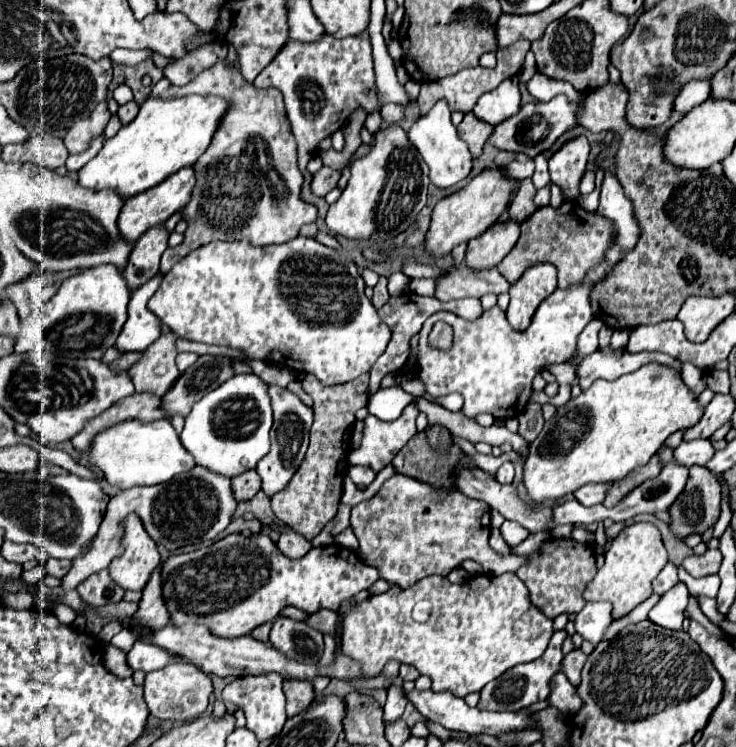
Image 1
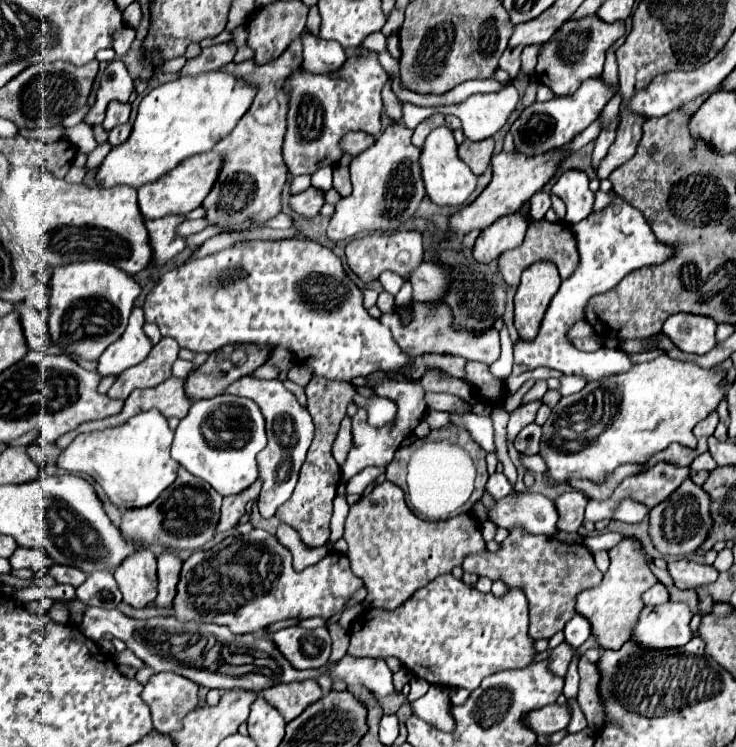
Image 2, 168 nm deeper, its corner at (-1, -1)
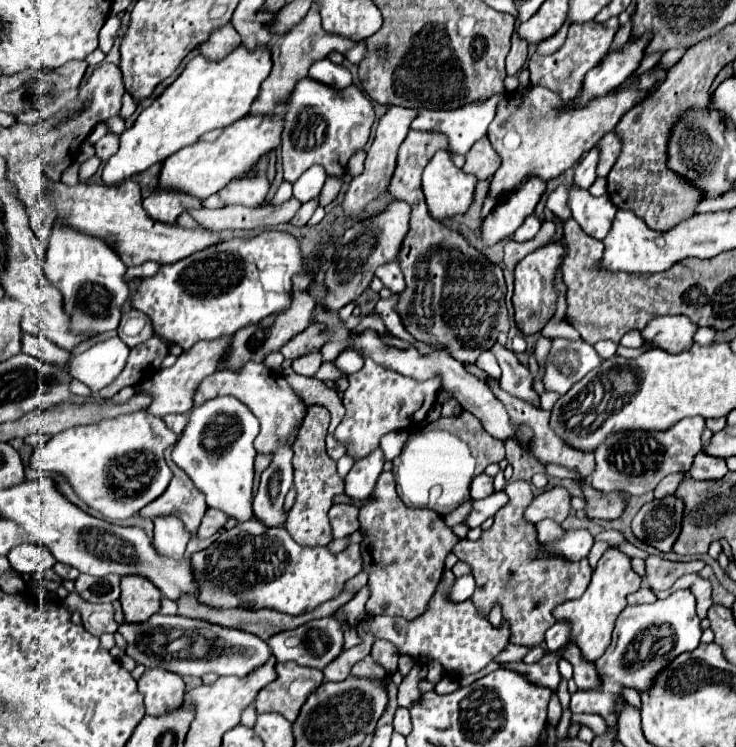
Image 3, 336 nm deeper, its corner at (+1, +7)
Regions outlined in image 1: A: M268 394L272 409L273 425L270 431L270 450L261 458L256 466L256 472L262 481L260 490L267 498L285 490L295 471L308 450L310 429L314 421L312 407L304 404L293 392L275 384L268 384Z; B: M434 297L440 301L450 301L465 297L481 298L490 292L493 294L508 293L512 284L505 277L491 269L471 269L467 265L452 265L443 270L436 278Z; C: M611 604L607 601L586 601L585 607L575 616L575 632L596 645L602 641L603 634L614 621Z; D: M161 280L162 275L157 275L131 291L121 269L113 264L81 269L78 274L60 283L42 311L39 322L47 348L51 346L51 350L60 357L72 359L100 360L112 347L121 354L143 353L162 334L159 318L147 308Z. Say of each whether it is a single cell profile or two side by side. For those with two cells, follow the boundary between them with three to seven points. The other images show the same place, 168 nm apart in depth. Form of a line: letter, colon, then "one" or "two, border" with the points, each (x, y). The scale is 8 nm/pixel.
A: one
B: one
C: one
D: two, border (132, 291), (127, 302), (127, 316), (114, 342), (114, 346)

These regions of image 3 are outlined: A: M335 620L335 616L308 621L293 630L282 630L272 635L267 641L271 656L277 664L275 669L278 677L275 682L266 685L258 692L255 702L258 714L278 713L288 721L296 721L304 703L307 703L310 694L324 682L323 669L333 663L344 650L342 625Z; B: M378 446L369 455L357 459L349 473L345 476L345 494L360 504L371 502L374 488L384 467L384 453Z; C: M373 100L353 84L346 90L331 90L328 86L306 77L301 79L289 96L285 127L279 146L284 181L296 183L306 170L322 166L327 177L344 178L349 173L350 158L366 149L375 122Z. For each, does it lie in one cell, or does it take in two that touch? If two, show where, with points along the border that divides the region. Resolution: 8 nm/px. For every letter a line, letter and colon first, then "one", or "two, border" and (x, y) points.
A: two, border (277, 663), (292, 661), (303, 666), (322, 670)
B: one
C: one

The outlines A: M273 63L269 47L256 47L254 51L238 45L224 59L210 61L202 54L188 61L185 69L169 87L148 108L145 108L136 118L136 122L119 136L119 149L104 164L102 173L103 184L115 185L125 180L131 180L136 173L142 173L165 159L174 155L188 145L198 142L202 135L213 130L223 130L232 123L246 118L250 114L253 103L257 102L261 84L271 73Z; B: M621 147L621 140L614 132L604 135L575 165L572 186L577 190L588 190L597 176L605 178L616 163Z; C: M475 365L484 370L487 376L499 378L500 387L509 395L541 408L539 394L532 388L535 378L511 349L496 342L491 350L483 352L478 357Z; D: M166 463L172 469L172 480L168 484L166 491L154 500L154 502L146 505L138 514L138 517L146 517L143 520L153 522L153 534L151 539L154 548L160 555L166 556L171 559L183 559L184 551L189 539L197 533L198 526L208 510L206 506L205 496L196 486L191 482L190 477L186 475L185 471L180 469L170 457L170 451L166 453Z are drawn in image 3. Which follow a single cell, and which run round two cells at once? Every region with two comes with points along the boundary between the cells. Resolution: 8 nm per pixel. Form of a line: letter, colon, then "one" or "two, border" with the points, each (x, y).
A: one
B: two, border (594, 146), (598, 150), (595, 167), (596, 176)
C: two, border (491, 350), (490, 352), (500, 367), (499, 378)
D: two, border (149, 520), (163, 514), (176, 515), (192, 535)

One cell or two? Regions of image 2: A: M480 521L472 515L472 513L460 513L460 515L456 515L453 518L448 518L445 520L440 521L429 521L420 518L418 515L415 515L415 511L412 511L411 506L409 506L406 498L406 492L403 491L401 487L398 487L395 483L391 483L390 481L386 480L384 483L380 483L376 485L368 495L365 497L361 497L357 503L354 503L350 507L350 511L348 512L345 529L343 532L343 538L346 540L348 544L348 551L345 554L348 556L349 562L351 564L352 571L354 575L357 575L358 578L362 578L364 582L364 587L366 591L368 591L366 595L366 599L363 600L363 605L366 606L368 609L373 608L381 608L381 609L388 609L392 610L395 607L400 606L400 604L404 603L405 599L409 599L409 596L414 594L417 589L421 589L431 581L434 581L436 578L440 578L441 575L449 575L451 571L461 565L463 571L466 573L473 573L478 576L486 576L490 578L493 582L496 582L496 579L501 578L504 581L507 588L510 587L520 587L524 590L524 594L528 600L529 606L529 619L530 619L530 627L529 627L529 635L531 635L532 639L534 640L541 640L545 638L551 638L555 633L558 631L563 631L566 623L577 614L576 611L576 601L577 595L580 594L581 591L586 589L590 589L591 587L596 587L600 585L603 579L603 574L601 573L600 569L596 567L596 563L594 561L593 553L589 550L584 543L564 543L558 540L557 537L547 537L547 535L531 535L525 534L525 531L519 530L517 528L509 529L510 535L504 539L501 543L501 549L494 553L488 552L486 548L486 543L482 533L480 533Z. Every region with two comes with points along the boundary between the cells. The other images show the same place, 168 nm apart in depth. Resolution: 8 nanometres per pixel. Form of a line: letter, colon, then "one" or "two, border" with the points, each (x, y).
A: two, border (488, 552), (468, 555), (461, 562), (462, 565)

